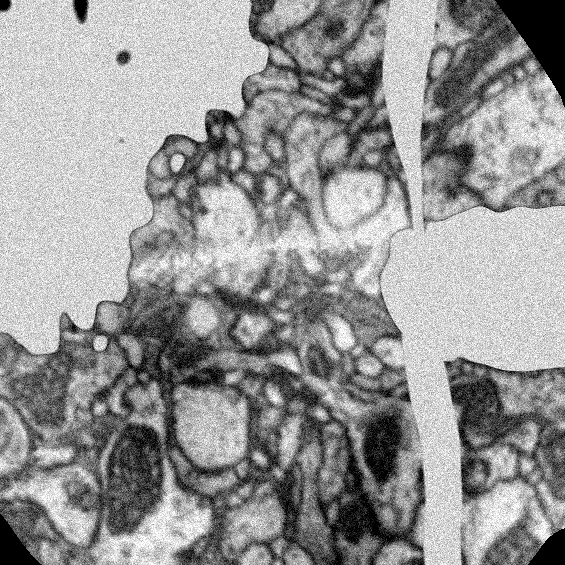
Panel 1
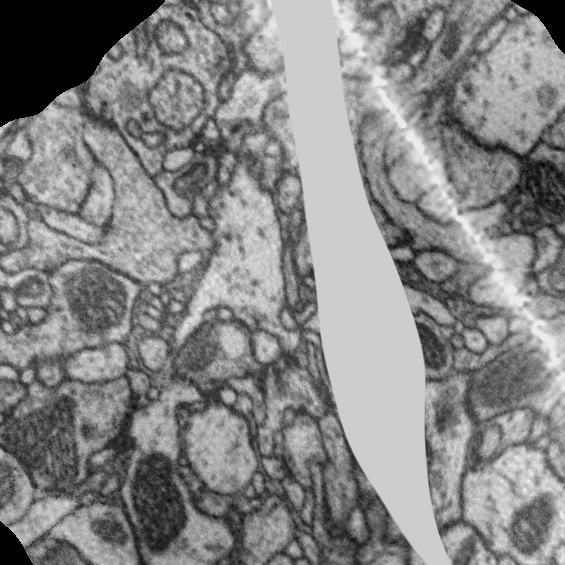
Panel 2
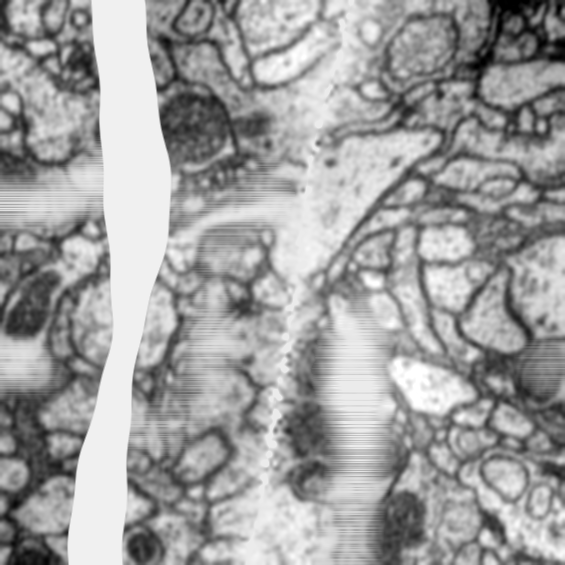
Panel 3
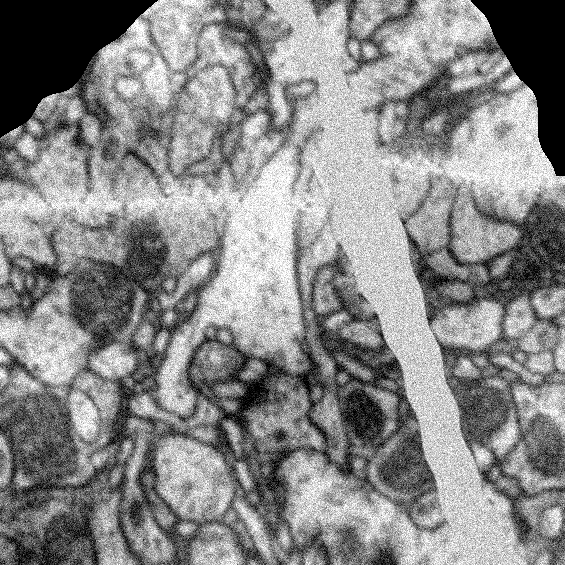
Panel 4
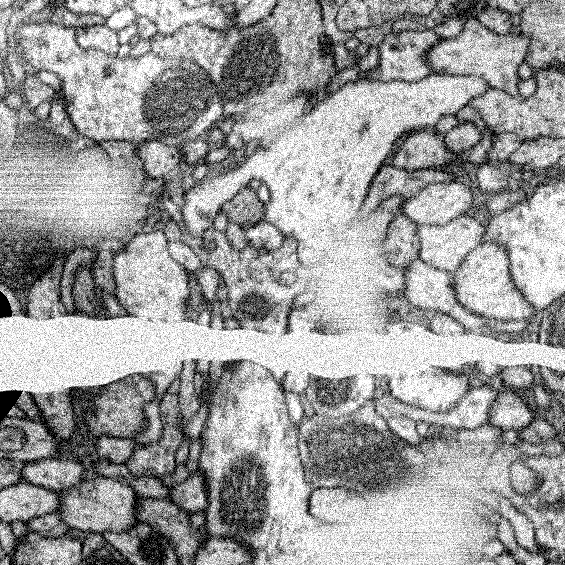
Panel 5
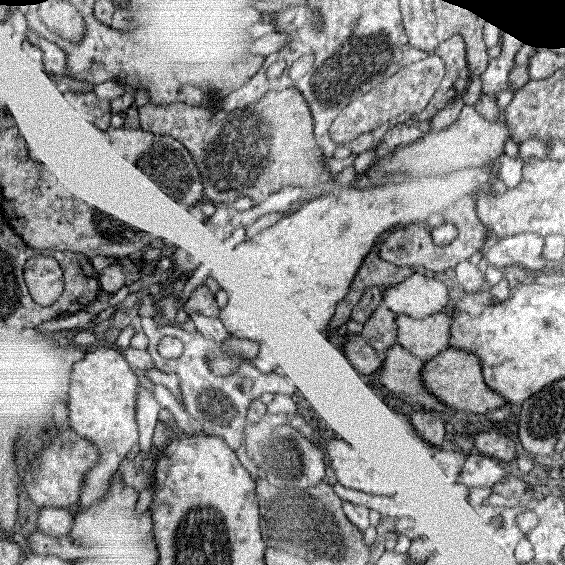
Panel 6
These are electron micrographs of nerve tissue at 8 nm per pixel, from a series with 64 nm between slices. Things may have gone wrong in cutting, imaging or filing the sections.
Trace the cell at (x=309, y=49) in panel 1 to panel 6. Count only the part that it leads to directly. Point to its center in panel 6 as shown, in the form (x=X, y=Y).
(x=556, y=108)

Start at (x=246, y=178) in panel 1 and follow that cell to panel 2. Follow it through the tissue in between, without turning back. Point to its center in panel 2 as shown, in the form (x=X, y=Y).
(x=273, y=171)

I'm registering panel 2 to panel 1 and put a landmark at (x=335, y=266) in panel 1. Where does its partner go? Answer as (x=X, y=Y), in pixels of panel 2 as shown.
(x=405, y=253)

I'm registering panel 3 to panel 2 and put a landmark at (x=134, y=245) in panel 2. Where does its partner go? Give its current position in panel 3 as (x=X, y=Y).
(x=270, y=125)

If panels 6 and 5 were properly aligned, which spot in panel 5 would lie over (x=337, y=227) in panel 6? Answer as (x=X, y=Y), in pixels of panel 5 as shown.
(x=349, y=127)

